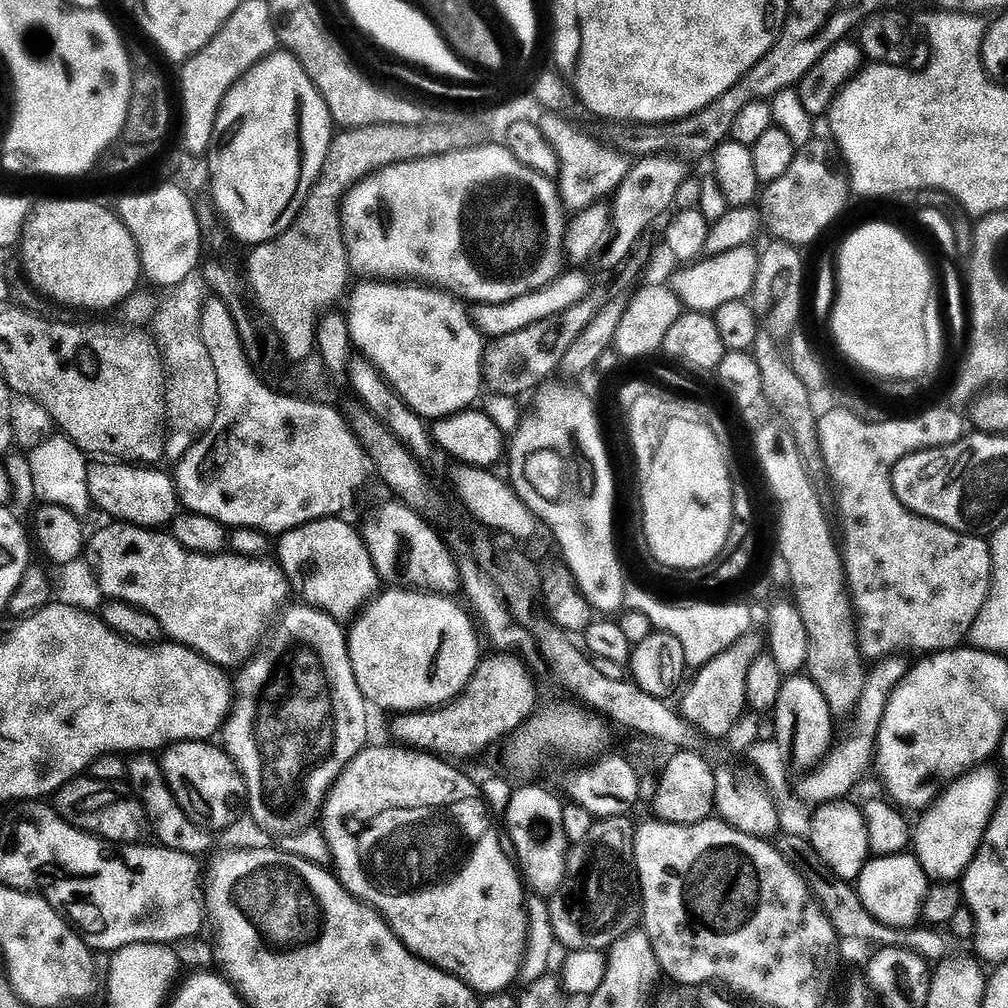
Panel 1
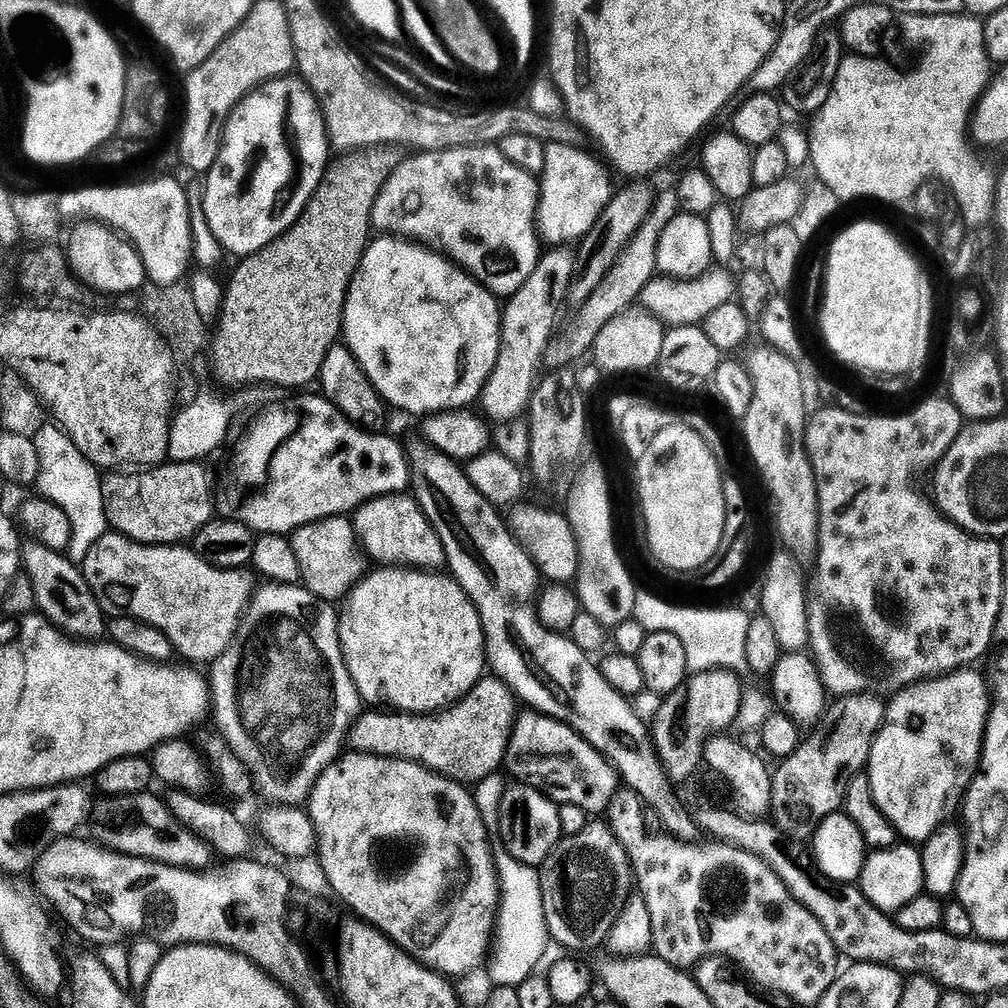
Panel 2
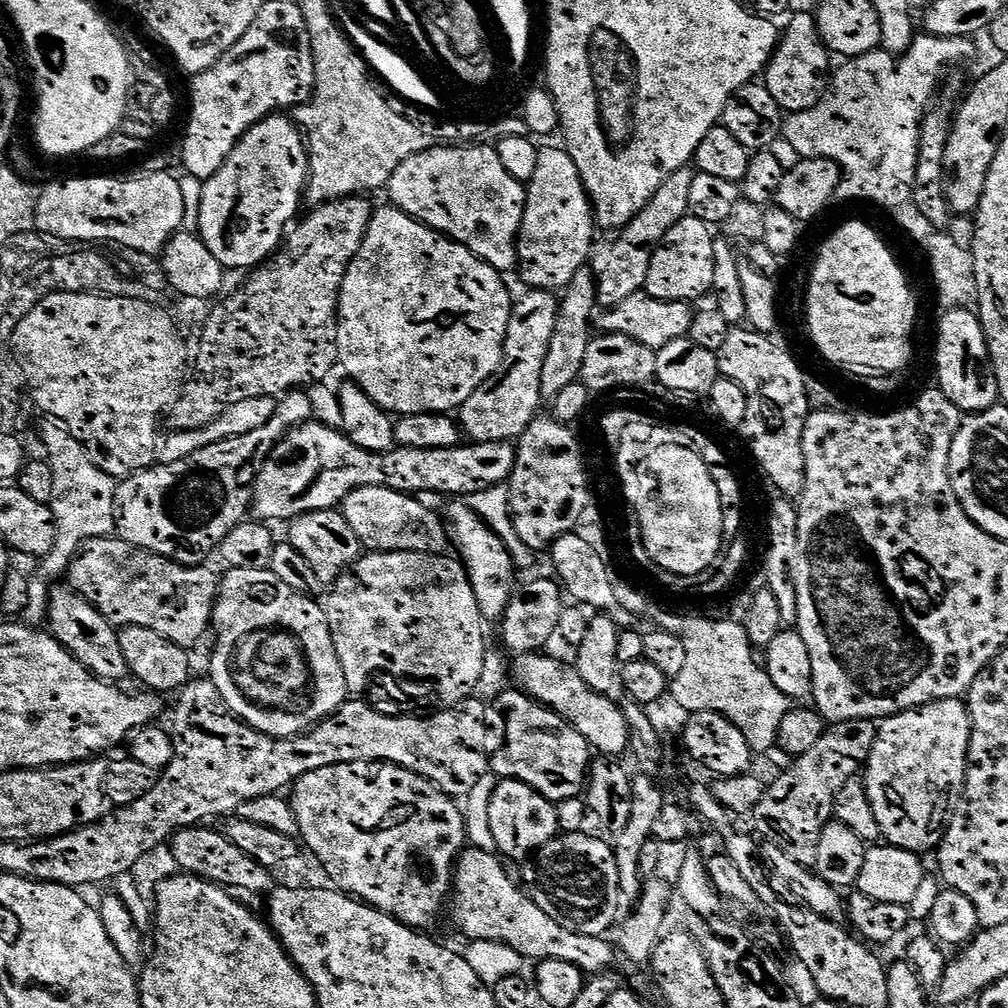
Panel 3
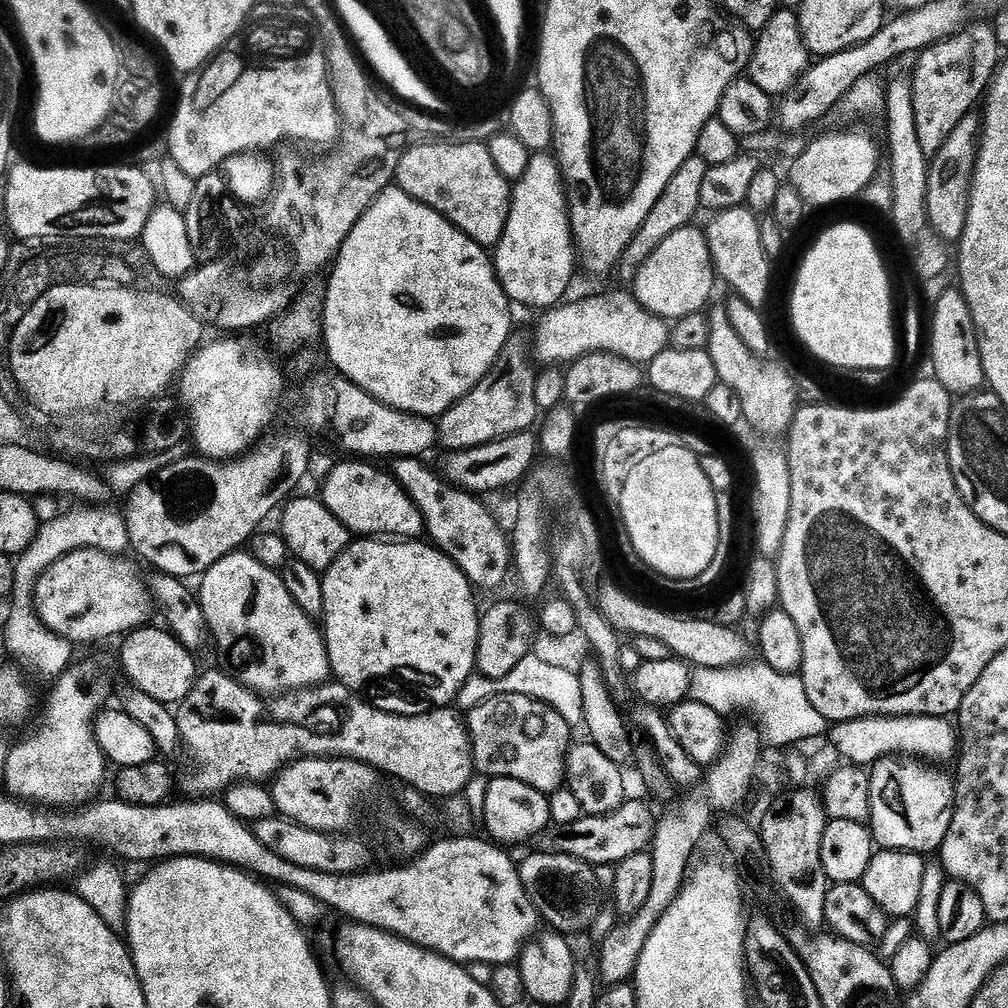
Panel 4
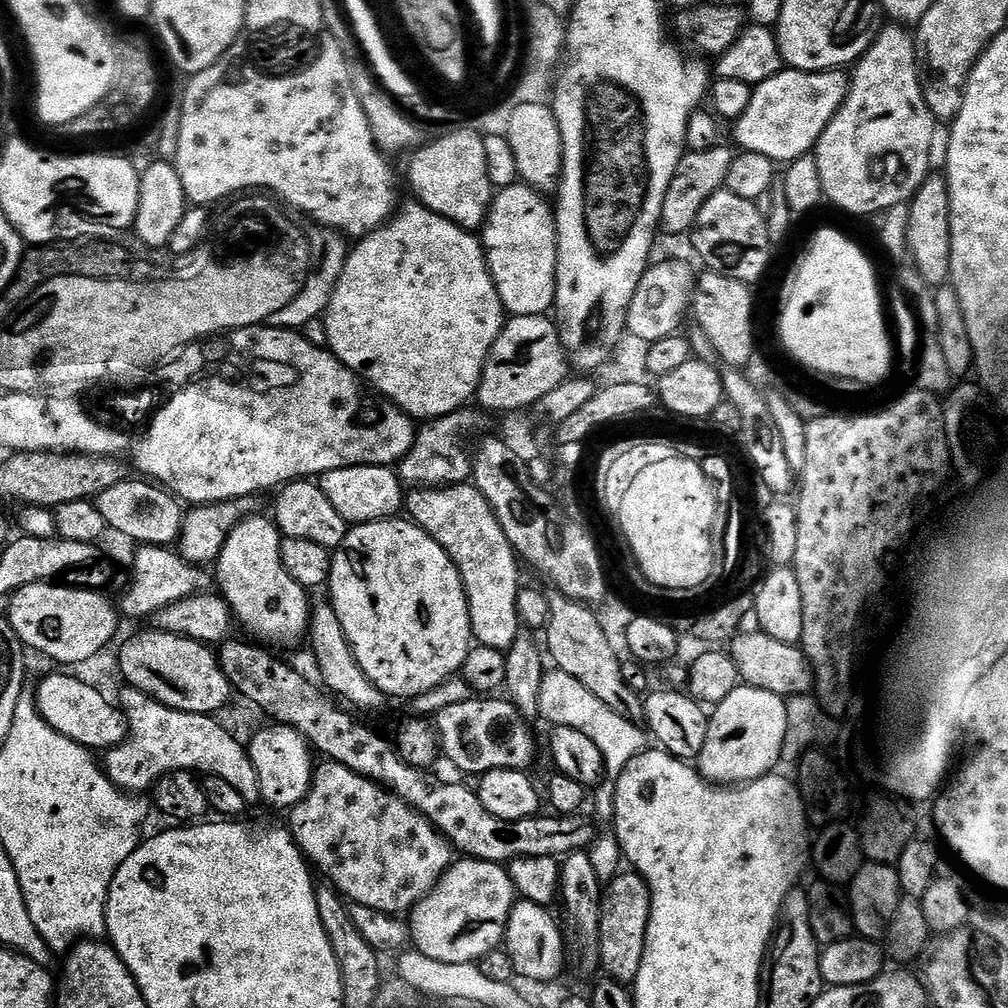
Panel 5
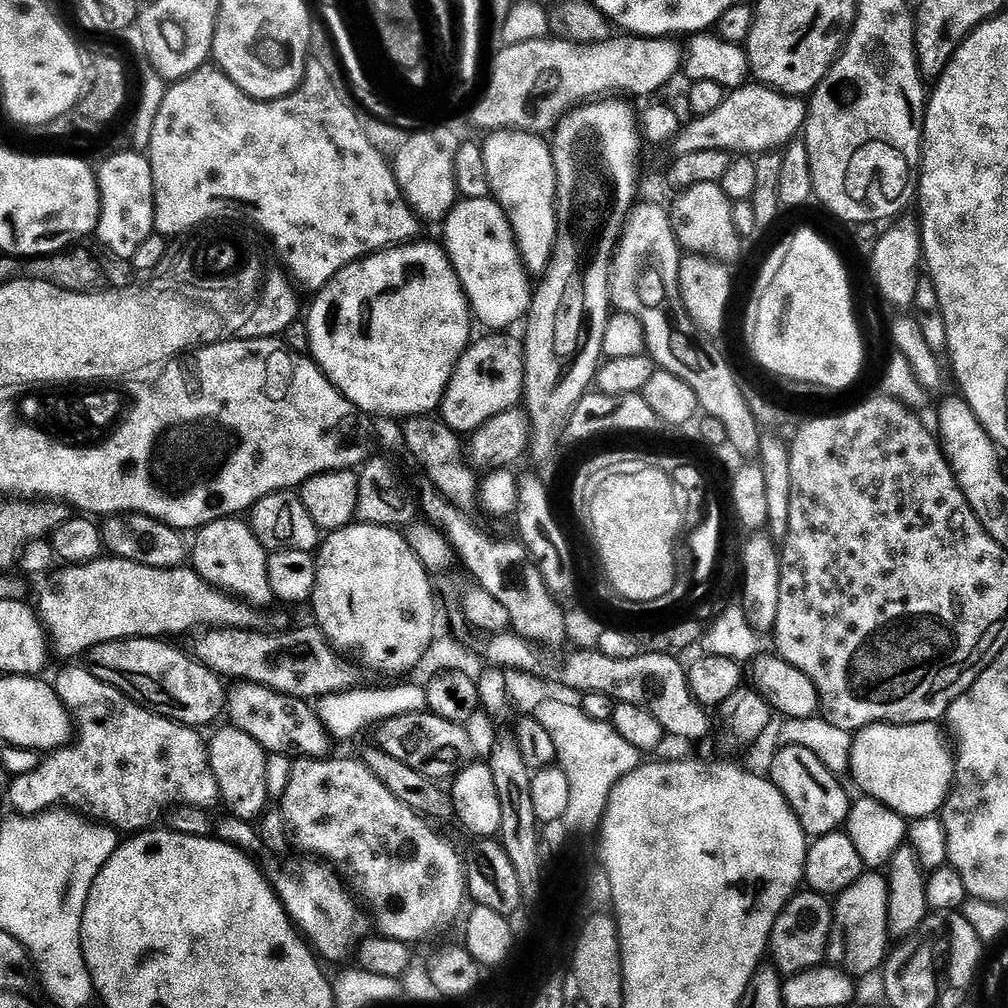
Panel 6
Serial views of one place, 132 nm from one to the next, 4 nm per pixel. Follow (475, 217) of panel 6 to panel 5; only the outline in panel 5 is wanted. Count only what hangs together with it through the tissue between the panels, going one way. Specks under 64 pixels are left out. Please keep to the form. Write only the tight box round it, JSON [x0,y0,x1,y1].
[482,182,556,316]

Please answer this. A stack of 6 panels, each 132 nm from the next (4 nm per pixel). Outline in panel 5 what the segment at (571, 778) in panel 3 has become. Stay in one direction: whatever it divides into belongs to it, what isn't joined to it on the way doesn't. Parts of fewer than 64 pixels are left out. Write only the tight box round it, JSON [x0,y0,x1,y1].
[434,698,532,774]

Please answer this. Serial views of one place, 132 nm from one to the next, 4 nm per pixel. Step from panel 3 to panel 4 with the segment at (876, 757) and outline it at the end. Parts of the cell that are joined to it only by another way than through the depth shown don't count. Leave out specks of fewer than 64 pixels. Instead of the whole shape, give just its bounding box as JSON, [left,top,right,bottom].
[870,758,956,853]

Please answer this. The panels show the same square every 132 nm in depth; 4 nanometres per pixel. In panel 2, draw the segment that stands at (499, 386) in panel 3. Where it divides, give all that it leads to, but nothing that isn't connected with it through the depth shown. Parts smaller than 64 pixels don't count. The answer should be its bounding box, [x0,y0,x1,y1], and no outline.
[478,246,578,421]

